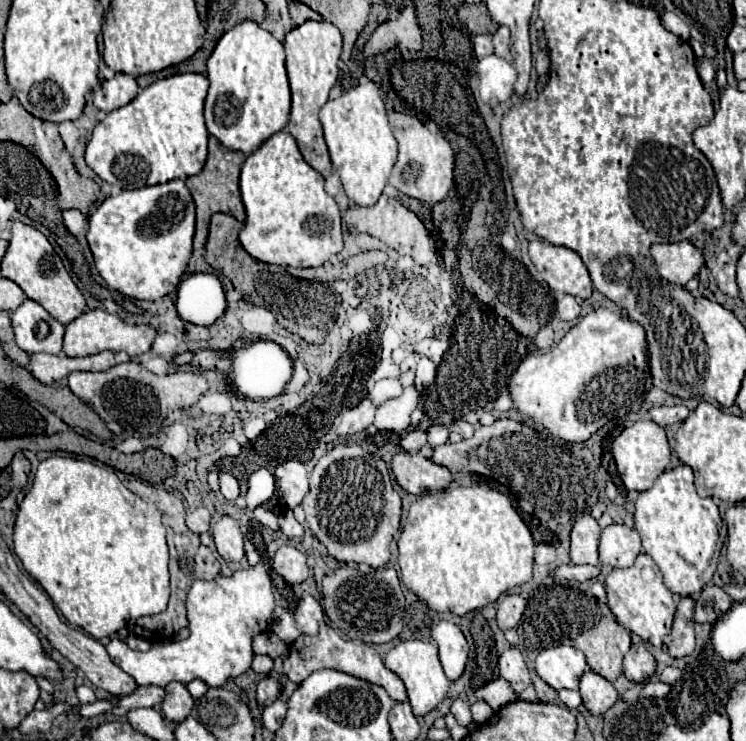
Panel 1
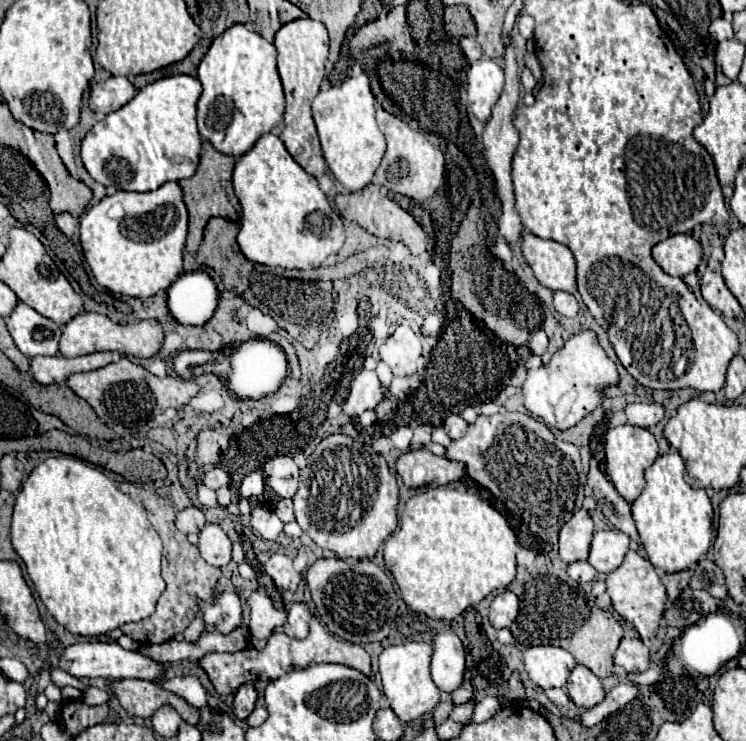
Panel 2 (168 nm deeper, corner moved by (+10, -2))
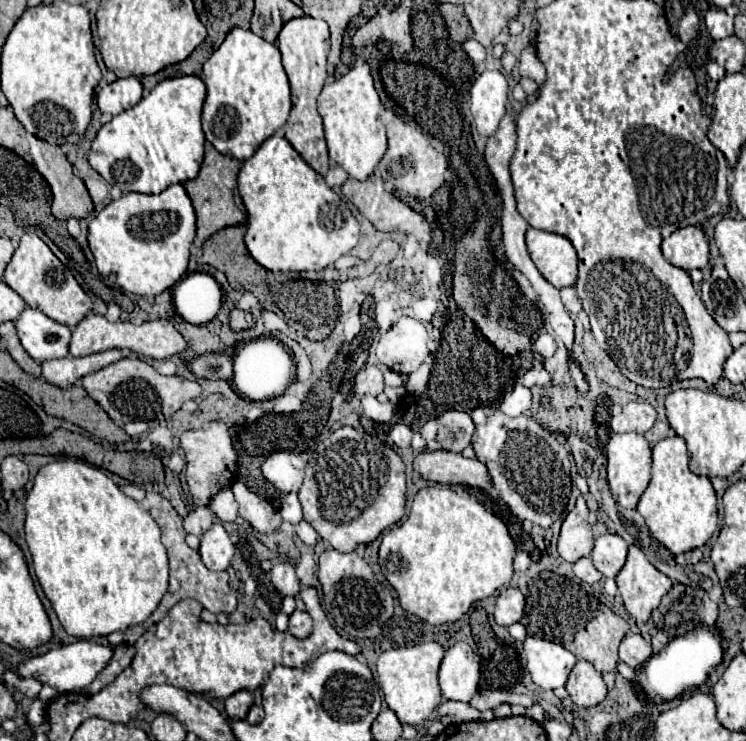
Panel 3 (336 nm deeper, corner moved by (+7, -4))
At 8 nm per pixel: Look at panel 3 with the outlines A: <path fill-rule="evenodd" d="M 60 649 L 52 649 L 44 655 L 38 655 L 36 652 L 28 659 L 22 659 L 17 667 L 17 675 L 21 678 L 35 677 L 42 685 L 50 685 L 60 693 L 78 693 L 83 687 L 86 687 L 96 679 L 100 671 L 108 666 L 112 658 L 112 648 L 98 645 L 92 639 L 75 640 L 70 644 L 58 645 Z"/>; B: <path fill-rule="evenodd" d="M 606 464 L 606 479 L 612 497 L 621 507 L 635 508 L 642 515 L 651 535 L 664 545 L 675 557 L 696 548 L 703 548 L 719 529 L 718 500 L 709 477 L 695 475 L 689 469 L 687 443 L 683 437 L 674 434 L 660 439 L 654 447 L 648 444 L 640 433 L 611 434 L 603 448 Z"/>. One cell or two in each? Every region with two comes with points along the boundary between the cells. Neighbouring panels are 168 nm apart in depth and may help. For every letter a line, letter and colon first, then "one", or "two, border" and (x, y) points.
A: one
B: two, border (651, 447), (650, 480), (639, 496), (635, 508)

